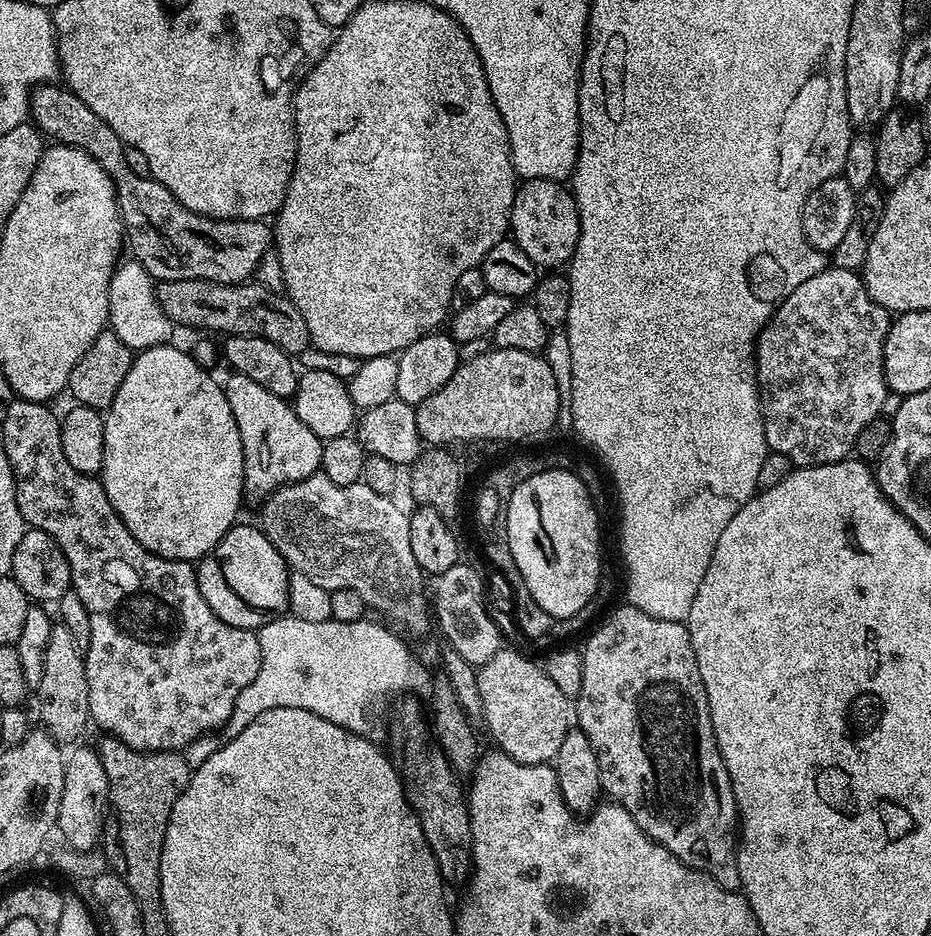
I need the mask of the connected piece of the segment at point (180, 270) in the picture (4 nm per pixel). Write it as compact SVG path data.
M49 82L33 88L30 120L45 137L53 136L53 141L86 150L86 154L93 156L106 170L116 191L127 247L132 247L131 255L152 275L153 281L209 280L215 284L242 284L255 277L262 258L274 244L273 229L269 225L267 228L264 220L211 220L209 216L192 212L182 206L182 202L178 202L178 198L174 198L174 194L170 194L170 190L166 190L166 186L158 181L134 174L134 170L130 170L126 162L126 145L120 141L118 134L114 134L114 130L110 130L110 126L106 126L106 122L102 122L102 118L98 118L98 114L94 114L94 110L86 106L86 102L82 102L82 98L78 98L59 83Z

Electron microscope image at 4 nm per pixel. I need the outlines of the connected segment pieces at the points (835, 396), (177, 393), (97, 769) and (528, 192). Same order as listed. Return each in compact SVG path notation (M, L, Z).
M835 266L825 267L823 272L814 274L814 278L806 278L806 282L802 282L802 286L798 286L798 290L794 290L794 294L790 294L790 298L786 298L786 302L778 306L772 319L764 325L754 341L756 383L760 385L760 407L764 410L764 433L771 451L790 458L793 465L813 468L845 459L855 449L858 434L862 434L864 427L881 415L882 402L889 392L888 383L884 381L884 343L888 337L889 327L890 313L870 298L861 273L842 270Z
M171 343L159 344L153 348L145 348L135 353L126 378L122 378L122 386L118 386L118 394L114 394L114 402L106 410L104 416L104 464L98 476L106 490L106 498L110 498L110 506L126 522L126 530L138 538L138 542L146 550L171 560L199 561L209 555L216 543L237 523L236 511L240 508L240 500L244 496L244 455L242 454L242 438L238 434L238 426L234 422L234 414L230 410L230 402L226 402L221 381L212 377L207 368L198 366L196 359L187 351L172 348Z
M95 747L76 748L67 753L64 761L64 789L62 802L58 802L58 818L55 827L60 828L69 849L74 852L91 853L96 844L102 840L106 828L106 813L109 811L108 783L106 782L106 766L102 766L102 758Z
M524 180L516 189L516 197L512 203L512 218L510 221L510 236L511 239L516 241L517 246L522 250L522 254L526 254L526 258L530 258L530 262L534 262L541 269L556 270L561 266L567 265L571 261L572 255L576 252L578 246L578 238L580 237L580 215L576 209L576 198L572 195L571 191L563 183L554 180Z

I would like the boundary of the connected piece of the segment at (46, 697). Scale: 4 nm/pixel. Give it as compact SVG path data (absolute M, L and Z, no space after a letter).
M56 622L52 625L52 637L46 642L46 658L42 658L42 682L38 689L40 695L40 716L44 719L43 727L58 742L72 740L84 727L89 727L88 714L88 687L86 686L86 670L84 669L84 652L74 642L70 630L66 626Z

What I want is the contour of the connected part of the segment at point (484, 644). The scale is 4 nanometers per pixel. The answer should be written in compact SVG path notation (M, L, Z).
M459 562L450 566L445 573L437 575L434 582L436 585L431 585L430 596L433 600L436 599L436 606L434 602L434 620L440 623L440 632L444 635L443 639L455 650L461 654L466 662L475 666L481 666L488 659L492 658L497 651L502 647L500 641L500 628L492 621L492 616L488 613L488 608L484 605L484 580L465 562Z

